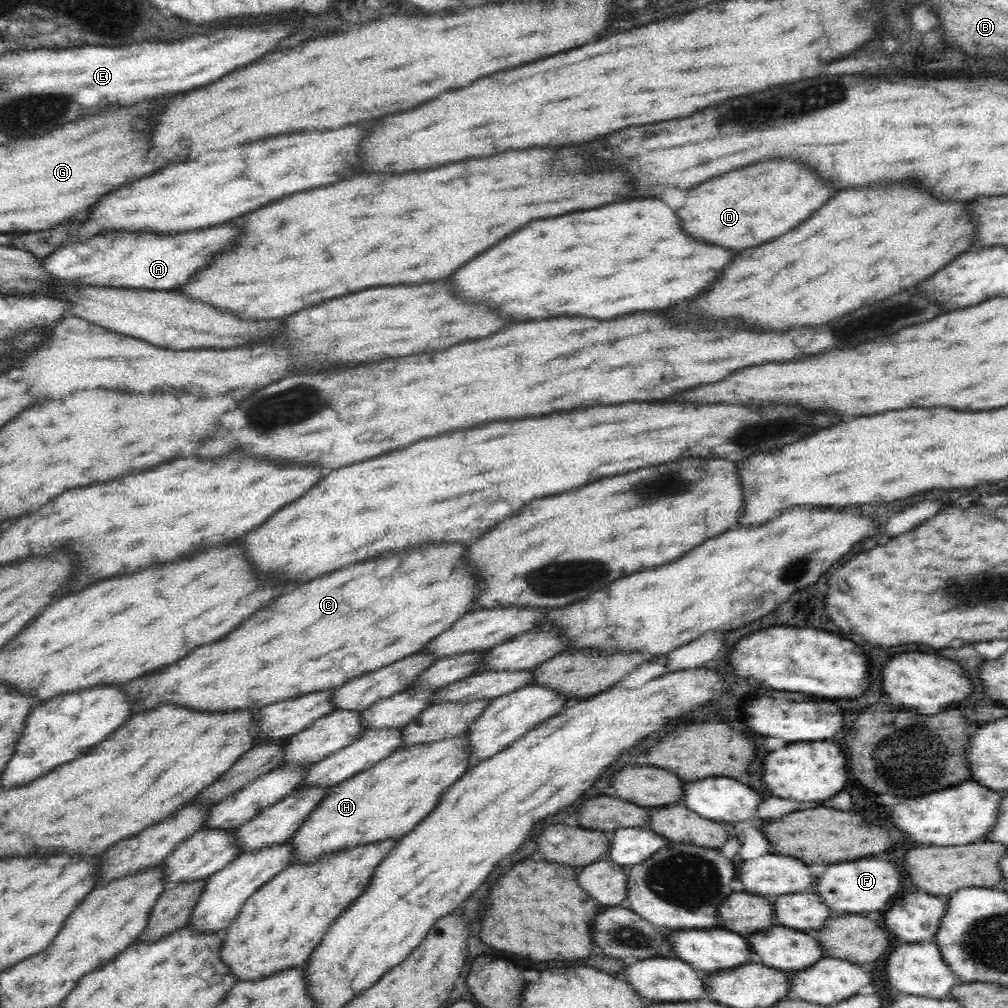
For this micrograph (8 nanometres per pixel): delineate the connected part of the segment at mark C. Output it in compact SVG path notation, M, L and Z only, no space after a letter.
M430 544L430 546L412 548L412 550L402 550L398 554L388 552L384 558L378 558L378 560L346 566L346 568L342 568L338 572L332 572L328 576L322 576L322 578L318 578L314 582L302 584L296 590L292 590L290 594L278 596L278 600L270 602L266 608L260 608L258 612L252 612L250 618L246 618L246 622L236 626L234 632L230 632L230 636L224 636L216 644L202 644L202 648L196 648L186 658L182 658L182 660L178 660L178 662L174 662L170 666L158 668L150 676L130 680L126 684L126 696L130 696L130 714L146 712L146 708L158 708L158 704L182 704L182 708L194 708L194 712L242 712L242 708L246 708L246 710L264 708L266 704L274 704L274 700L294 700L294 696L306 696L306 692L322 692L322 688L330 690L340 688L345 682L353 678L367 675L384 665L388 666L393 662L416 654L428 640L438 636L450 624L454 624L460 616L464 616L468 612L468 606L470 606L474 596L476 596L476 584L474 584L472 574L462 566L462 546L446 546L446 544L432 546Z

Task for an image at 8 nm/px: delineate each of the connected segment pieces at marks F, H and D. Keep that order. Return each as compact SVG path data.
M862 858L862 860L854 860L854 862L838 862L838 864L830 864L826 868L824 874L818 876L818 884L814 884L815 896L822 898L824 905L828 910L836 915L856 914L856 912L878 912L884 910L894 898L896 892L900 890L900 872L890 864L890 862L880 862L874 858Z
M464 736L451 737L450 740L440 740L434 744L416 744L410 748L398 748L372 768L330 788L289 838L289 847L293 851L289 864L310 865L331 853L342 852L346 848L358 848L360 844L402 839L406 832L414 830L433 811L447 788L466 773L470 766L468 758L469 743Z
M766 162L730 172L690 190L686 204L676 212L688 236L736 252L766 244L794 230L830 196L832 192L822 188L808 168L794 162Z

